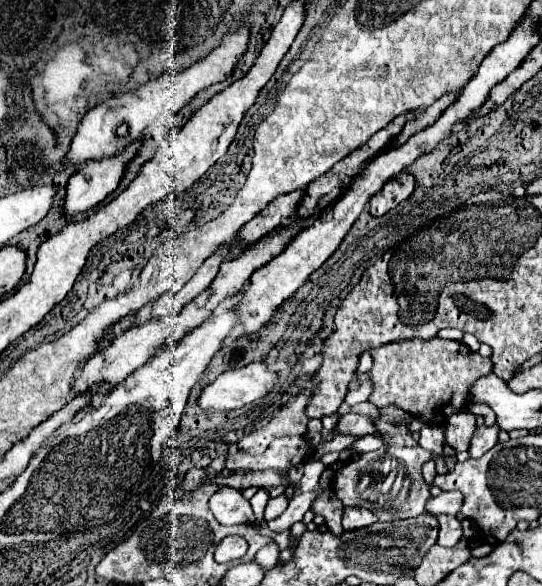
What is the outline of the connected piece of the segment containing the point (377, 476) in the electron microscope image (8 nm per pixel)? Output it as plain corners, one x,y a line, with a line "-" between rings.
383,447
379,451
371,451
371,453
363,453
361,457
349,461
347,465
339,467
335,473
335,483
333,483
333,493
337,499
343,501
343,505
347,507
363,507
369,509
371,513
375,513
379,517
379,521
395,521
395,519
411,519
417,515
427,513
425,503
429,499
427,493
427,483
421,477
421,465
425,461
429,461
433,455
429,451
425,451
423,447

